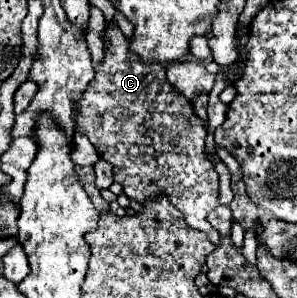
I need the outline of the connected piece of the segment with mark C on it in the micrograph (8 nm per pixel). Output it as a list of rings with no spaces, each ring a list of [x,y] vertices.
[[[115,21],[109,23],[109,25],[105,27],[105,31],[103,31],[103,51],[105,51],[105,57],[103,57],[101,65],[95,67],[95,71],[97,71],[97,73],[95,73],[95,79],[89,83],[89,87],[83,91],[83,95],[75,101],[75,131],[77,131],[77,133],[83,133],[83,135],[93,143],[93,147],[97,149],[99,157],[113,165],[113,179],[115,179],[115,183],[121,183],[121,185],[123,185],[125,195],[127,195],[131,201],[135,201],[135,203],[139,203],[139,205],[145,205],[145,203],[155,201],[159,195],[165,195],[165,197],[169,199],[169,203],[171,203],[173,207],[177,207],[177,209],[185,215],[185,221],[187,221],[193,229],[199,229],[199,231],[207,233],[209,239],[211,239],[213,243],[217,243],[217,241],[219,241],[219,233],[211,227],[211,223],[207,221],[207,215],[217,207],[219,175],[215,173],[211,161],[207,161],[207,157],[205,157],[205,137],[207,137],[207,129],[205,129],[203,121],[195,115],[191,101],[187,101],[187,99],[167,81],[167,77],[165,77],[165,67],[163,67],[163,65],[145,65],[145,63],[141,61],[141,57],[129,49],[129,41],[127,41],[127,37],[121,33],[121,29],[117,27]]]

